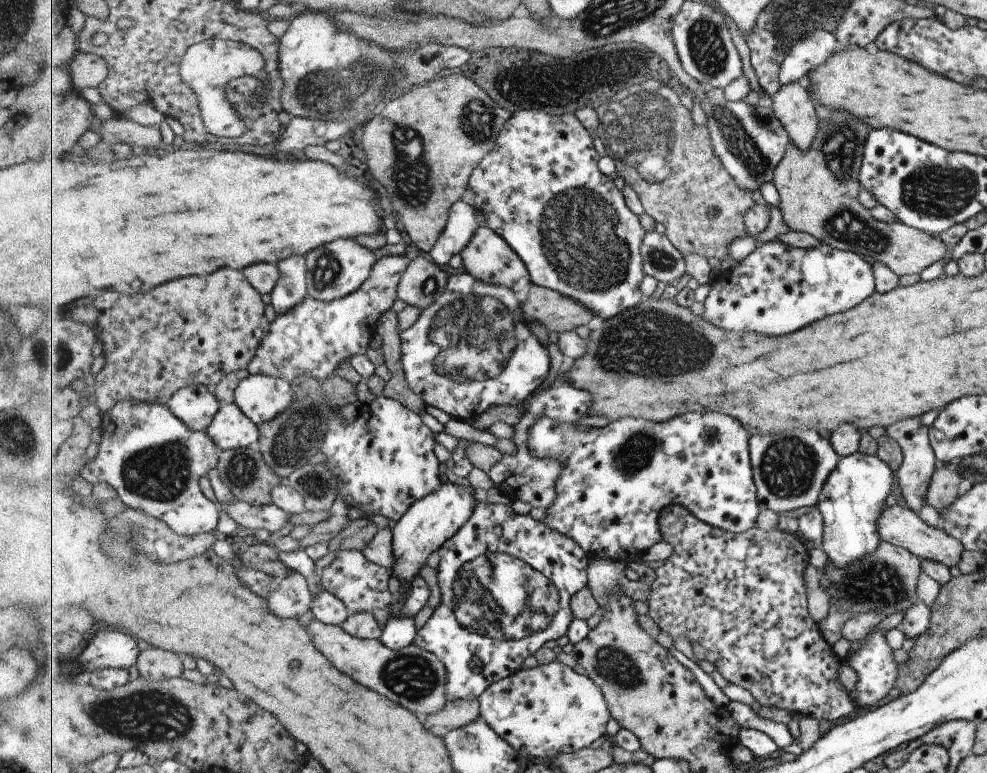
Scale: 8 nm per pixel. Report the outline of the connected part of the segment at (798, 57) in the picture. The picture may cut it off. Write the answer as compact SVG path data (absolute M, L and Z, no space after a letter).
M811 30L805 40L795 42L793 48L785 55L780 73L781 85L804 82L809 70L817 68L841 48L830 32Z

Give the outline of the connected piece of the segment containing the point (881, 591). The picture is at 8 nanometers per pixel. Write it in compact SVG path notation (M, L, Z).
M880 542L871 554L853 560L847 566L833 566L827 560L821 574L827 580L825 592L829 596L829 611L820 621L821 635L828 644L834 644L841 637L841 630L849 618L865 612L883 614L886 619L902 614L916 602L917 576L921 572L921 561L903 548Z

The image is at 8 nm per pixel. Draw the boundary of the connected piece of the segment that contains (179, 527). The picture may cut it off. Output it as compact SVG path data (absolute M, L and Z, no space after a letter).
M124 400L113 410L103 415L103 436L96 457L79 473L79 477L90 485L105 482L111 485L120 500L131 508L139 508L149 516L163 520L179 535L196 536L217 532L219 526L219 503L205 497L200 481L220 463L221 450L206 431L189 428L171 412L168 405L153 402Z

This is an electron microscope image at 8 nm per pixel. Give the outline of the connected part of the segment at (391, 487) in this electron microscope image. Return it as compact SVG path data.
M383 396L363 406L352 422L340 422L338 413L323 434L321 454L325 456L325 466L337 478L337 496L343 498L347 507L355 507L367 516L385 516L395 524L417 500L441 488L435 432L421 420L419 413Z

